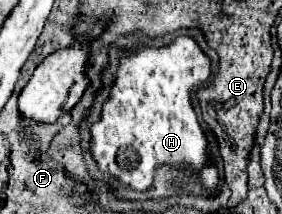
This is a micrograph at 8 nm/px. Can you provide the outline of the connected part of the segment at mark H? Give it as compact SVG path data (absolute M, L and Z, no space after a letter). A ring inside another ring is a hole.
M180 36L176 38L174 44L164 46L160 50L140 48L136 54L124 56L122 68L118 70L116 86L112 88L112 98L103 105L100 121L90 128L89 151L94 156L94 160L98 162L98 168L106 174L120 178L124 184L128 184L134 190L146 190L152 184L152 174L156 166L186 164L200 172L200 180L204 188L212 194L218 188L220 178L218 178L218 170L208 166L208 154L206 154L208 142L196 120L196 114L190 102L190 90L194 86L204 84L208 76L210 76L210 60L202 54L198 44L190 36Z

